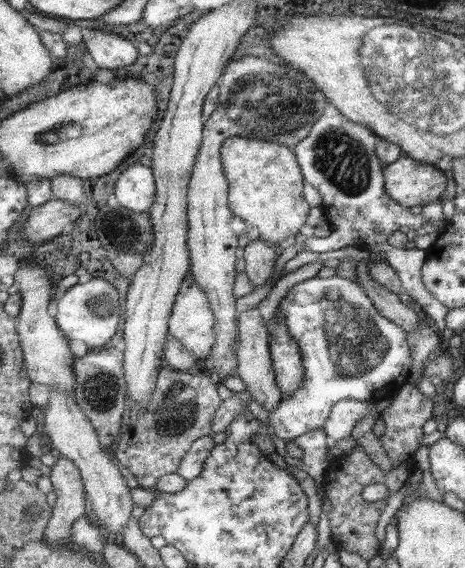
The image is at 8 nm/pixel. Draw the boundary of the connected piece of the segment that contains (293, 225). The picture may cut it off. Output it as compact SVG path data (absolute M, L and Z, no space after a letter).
M241 136L230 137L221 146L224 173L230 182L230 208L233 213L245 223L256 226L260 239L270 245L282 248L283 242L292 242L310 219L312 208L303 197L303 184L306 181L293 147Z

